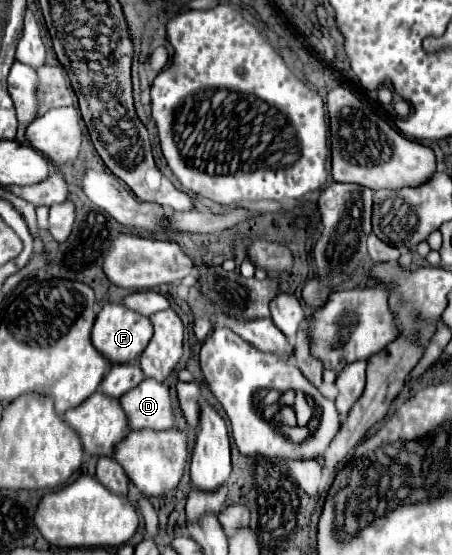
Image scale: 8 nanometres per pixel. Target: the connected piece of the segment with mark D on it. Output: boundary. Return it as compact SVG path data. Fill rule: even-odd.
M145 378L133 392L119 398L131 430L173 428L173 406L169 388L153 378Z

